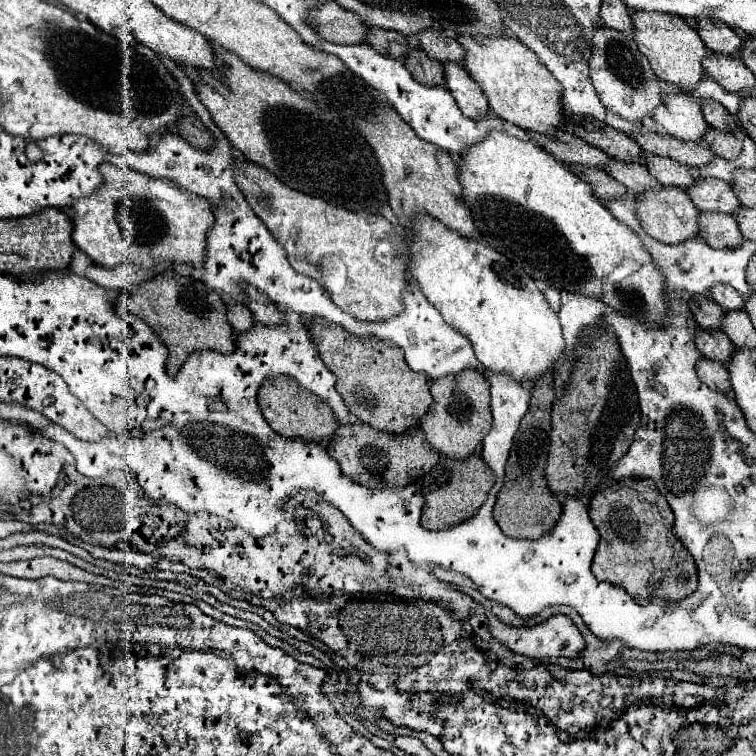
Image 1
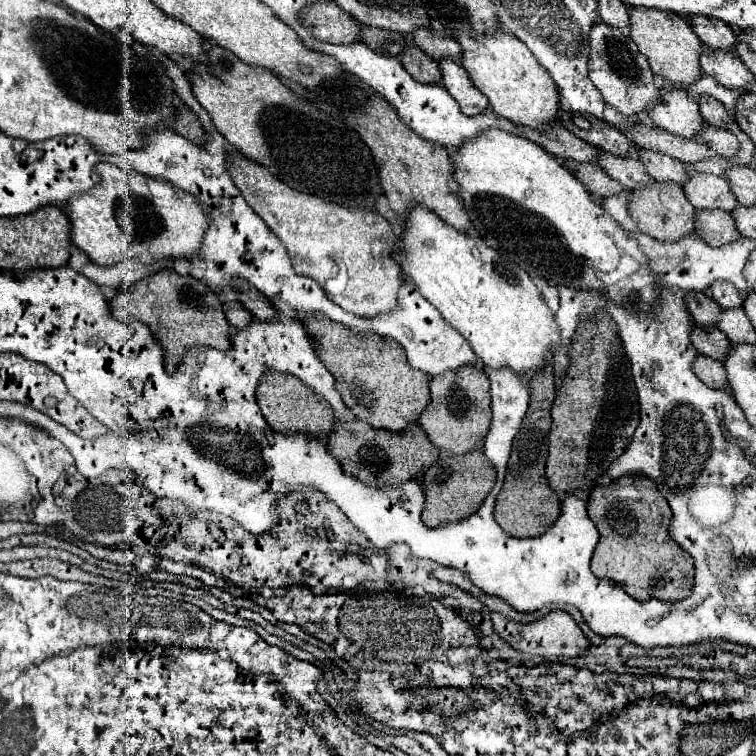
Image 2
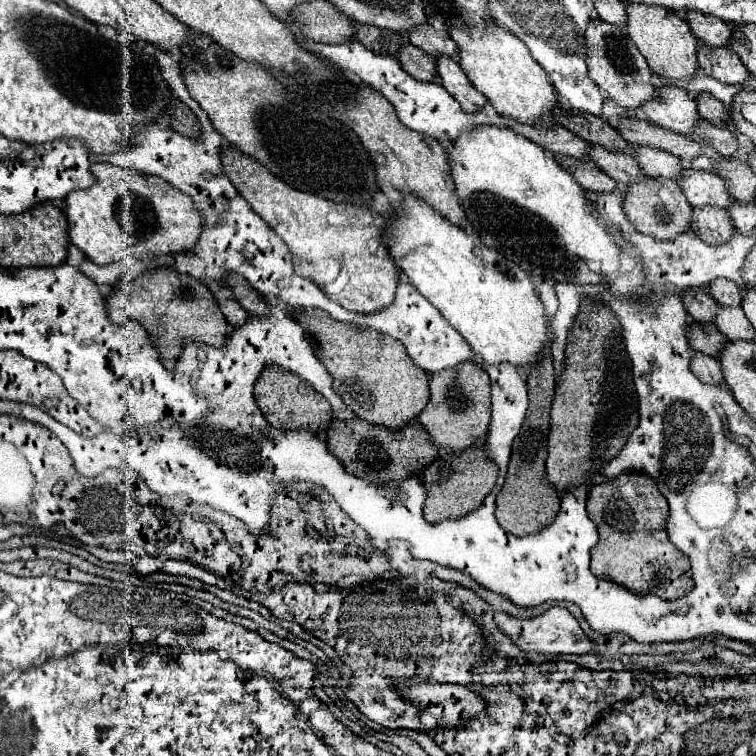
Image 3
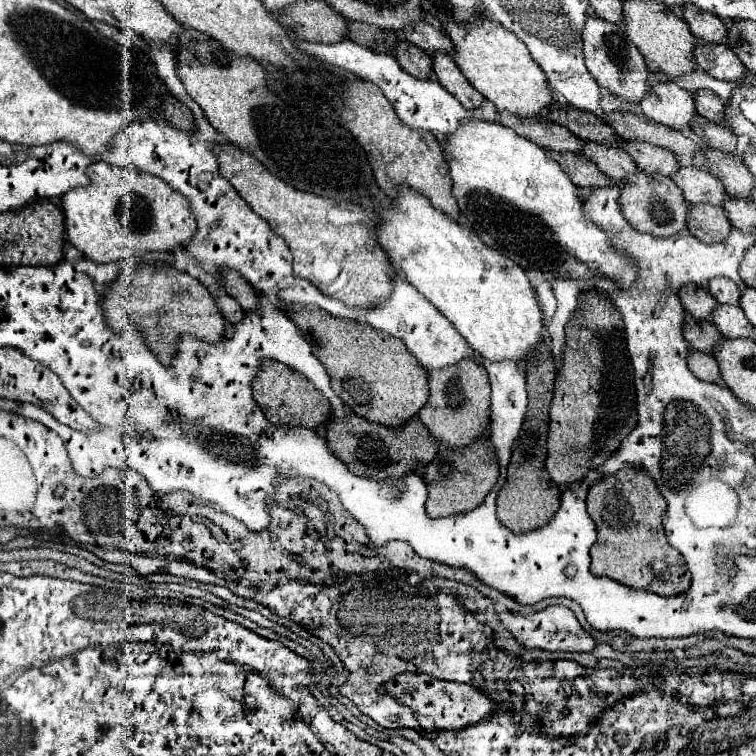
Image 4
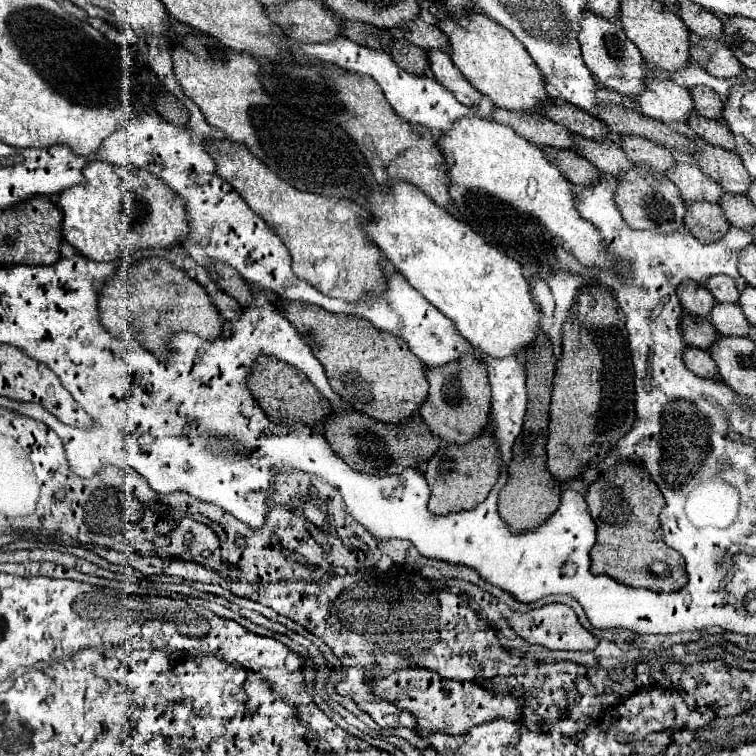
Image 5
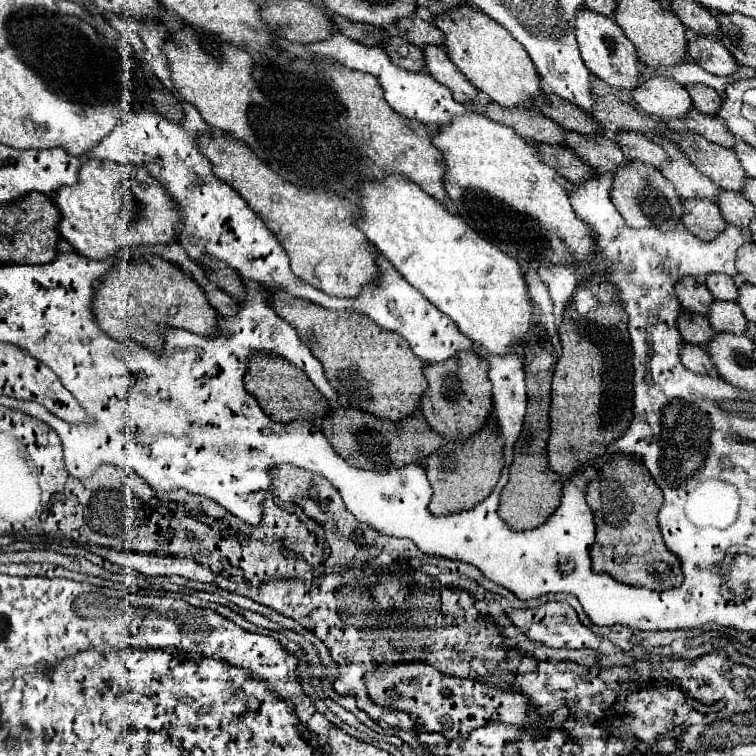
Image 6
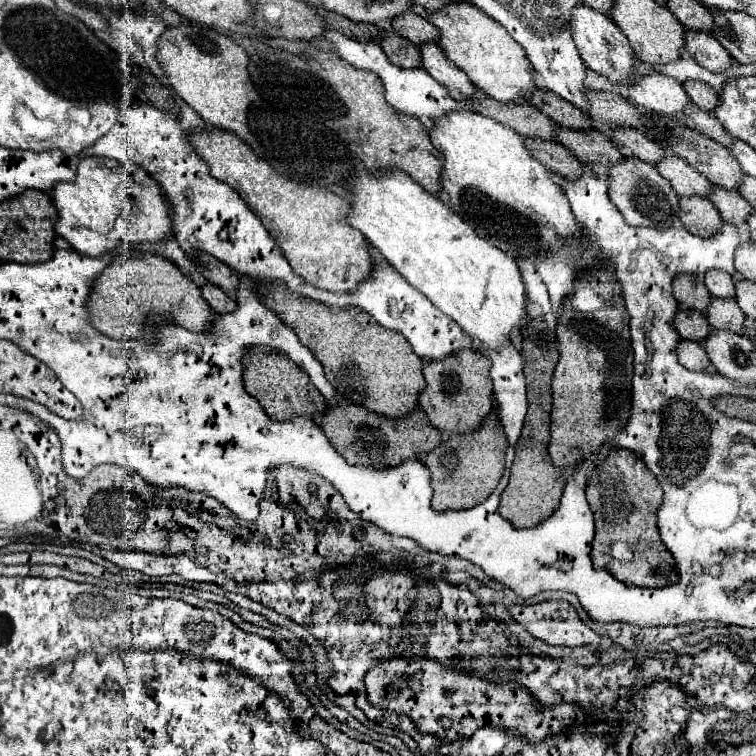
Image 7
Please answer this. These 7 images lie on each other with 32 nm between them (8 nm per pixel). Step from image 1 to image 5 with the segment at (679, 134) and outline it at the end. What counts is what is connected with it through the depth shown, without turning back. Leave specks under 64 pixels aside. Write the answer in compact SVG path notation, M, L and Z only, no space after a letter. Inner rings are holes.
M650 80L644 92L636 96L640 110L662 122L686 122L688 114L694 110L692 96L686 88L678 86L674 80Z

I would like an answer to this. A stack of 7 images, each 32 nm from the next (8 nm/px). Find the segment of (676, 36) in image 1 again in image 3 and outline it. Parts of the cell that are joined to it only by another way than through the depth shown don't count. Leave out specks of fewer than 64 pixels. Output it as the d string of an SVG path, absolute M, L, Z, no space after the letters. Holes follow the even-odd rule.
M626 4L626 16L628 16L626 22L628 36L634 40L640 54L648 60L648 66L654 74L680 80L698 72L698 62L696 62L698 40L684 18L680 18L676 12L668 8L652 4Z

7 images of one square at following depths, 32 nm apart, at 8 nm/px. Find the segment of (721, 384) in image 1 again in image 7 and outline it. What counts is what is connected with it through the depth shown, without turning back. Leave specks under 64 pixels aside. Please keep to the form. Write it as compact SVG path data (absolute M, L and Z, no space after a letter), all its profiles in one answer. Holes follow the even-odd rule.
M680 340L680 344L676 346L676 354L678 354L680 364L688 370L708 370L710 368L710 360L708 360L708 354L702 348L702 344L696 344L690 340Z

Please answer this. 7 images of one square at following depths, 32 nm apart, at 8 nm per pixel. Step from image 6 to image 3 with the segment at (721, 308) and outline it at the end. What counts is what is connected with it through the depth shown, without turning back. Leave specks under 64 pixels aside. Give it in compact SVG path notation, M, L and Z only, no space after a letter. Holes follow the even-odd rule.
M720 306L720 312L716 312L714 324L728 340L752 340L754 338L754 328L744 316L744 310L740 306L732 306L732 308Z

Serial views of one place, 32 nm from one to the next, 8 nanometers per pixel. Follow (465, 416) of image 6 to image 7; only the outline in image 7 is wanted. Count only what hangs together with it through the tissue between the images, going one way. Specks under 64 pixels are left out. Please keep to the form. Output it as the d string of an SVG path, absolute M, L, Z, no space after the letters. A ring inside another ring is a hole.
M464 348L448 360L432 360L424 366L426 388L420 392L420 406L428 412L430 424L438 430L452 432L470 432L480 426L480 422L492 410L492 380L490 380L492 362L476 350Z

